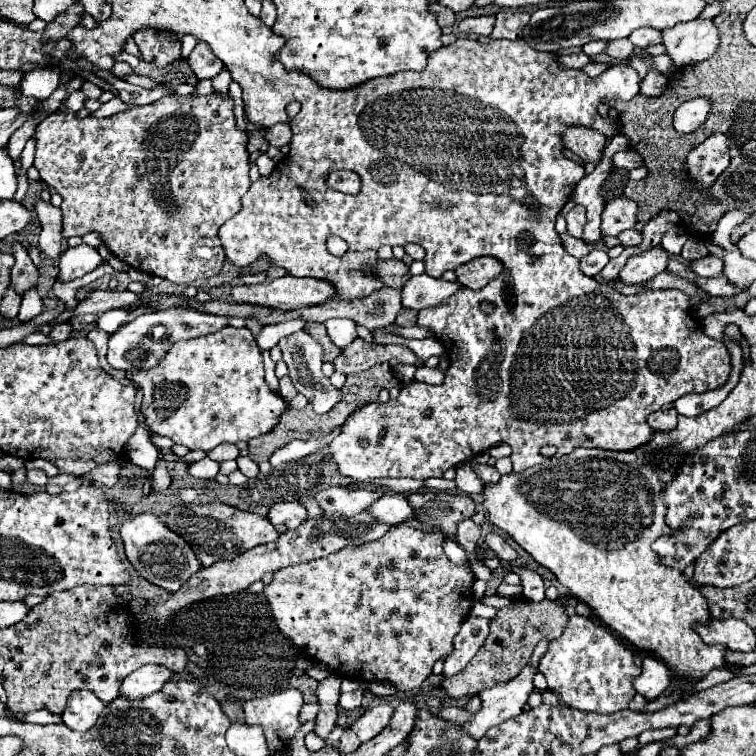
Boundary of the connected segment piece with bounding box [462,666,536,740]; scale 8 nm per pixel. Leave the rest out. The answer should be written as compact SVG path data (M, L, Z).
M526 666L514 680L506 684L496 684L484 692L482 710L474 714L474 720L464 724L462 728L468 730L476 740L484 736L488 728L502 724L504 720L518 716L518 712L526 710L526 700L534 690L534 674L532 666Z

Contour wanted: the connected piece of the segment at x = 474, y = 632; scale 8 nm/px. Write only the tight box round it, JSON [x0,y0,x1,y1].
[444,616,490,676]

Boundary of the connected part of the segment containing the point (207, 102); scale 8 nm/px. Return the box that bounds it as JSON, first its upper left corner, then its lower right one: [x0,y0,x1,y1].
[34,94,250,284]

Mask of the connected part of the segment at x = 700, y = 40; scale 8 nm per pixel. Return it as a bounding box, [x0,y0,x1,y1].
[662,18,720,66]

